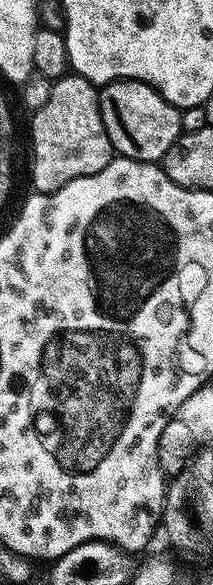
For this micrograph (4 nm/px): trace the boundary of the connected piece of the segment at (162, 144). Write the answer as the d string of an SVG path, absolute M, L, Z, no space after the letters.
M118 79L116 82L103 84L99 90L98 107L101 109L109 140L121 158L139 160L142 163L161 162L183 132L181 110L172 106L146 82Z

